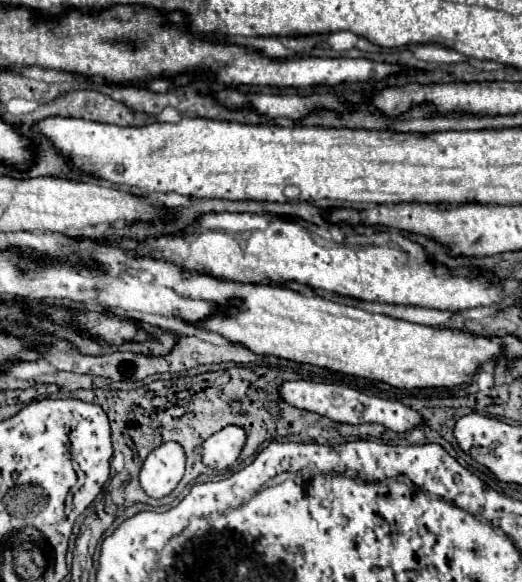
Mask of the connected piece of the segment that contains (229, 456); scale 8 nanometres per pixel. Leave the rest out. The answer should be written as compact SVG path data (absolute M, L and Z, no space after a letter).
M230 425L224 427L222 431L210 435L202 445L200 445L200 457L202 463L214 471L224 471L230 467L238 455L242 445L246 443L246 431Z

